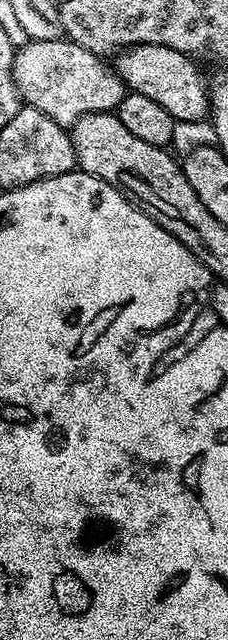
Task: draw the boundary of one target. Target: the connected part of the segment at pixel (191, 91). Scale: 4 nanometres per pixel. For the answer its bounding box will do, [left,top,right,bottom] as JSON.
[114,45,210,122]

